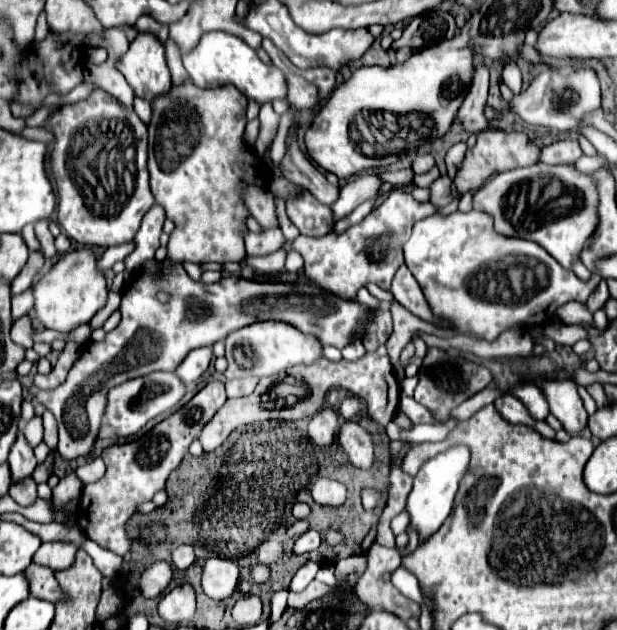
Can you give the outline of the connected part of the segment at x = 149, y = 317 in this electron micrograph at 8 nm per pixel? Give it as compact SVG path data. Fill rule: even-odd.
M180 263L170 265L160 281L152 281L148 275L136 275L122 295L120 309L120 325L108 331L100 343L90 341L80 349L80 357L60 387L54 391L30 387L32 399L46 405L58 421L58 453L64 459L72 461L92 451L106 409L106 395L112 387L152 371L174 371L192 349L224 341L240 327L264 319L288 321L304 333L316 333L324 345L344 349L352 343L352 337L364 341L370 321L370 309L364 309L356 299L342 299L314 283L258 283L246 279L204 285L190 279ZM158 291L170 293L168 303L156 299ZM190 311L210 317L206 321L190 321L186 317Z

